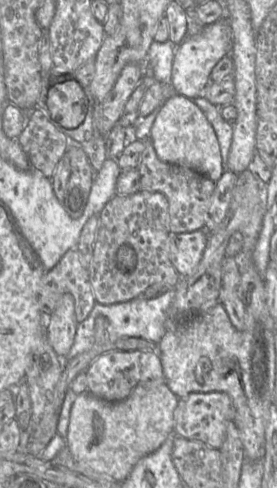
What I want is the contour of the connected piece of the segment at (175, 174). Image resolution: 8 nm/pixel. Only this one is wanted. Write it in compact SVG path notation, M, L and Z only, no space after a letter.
M150 138L144 140L144 150L137 169L141 176L140 191L160 192L167 198L171 233L193 232L205 228L206 214L215 190L215 182L188 167L161 161Z

